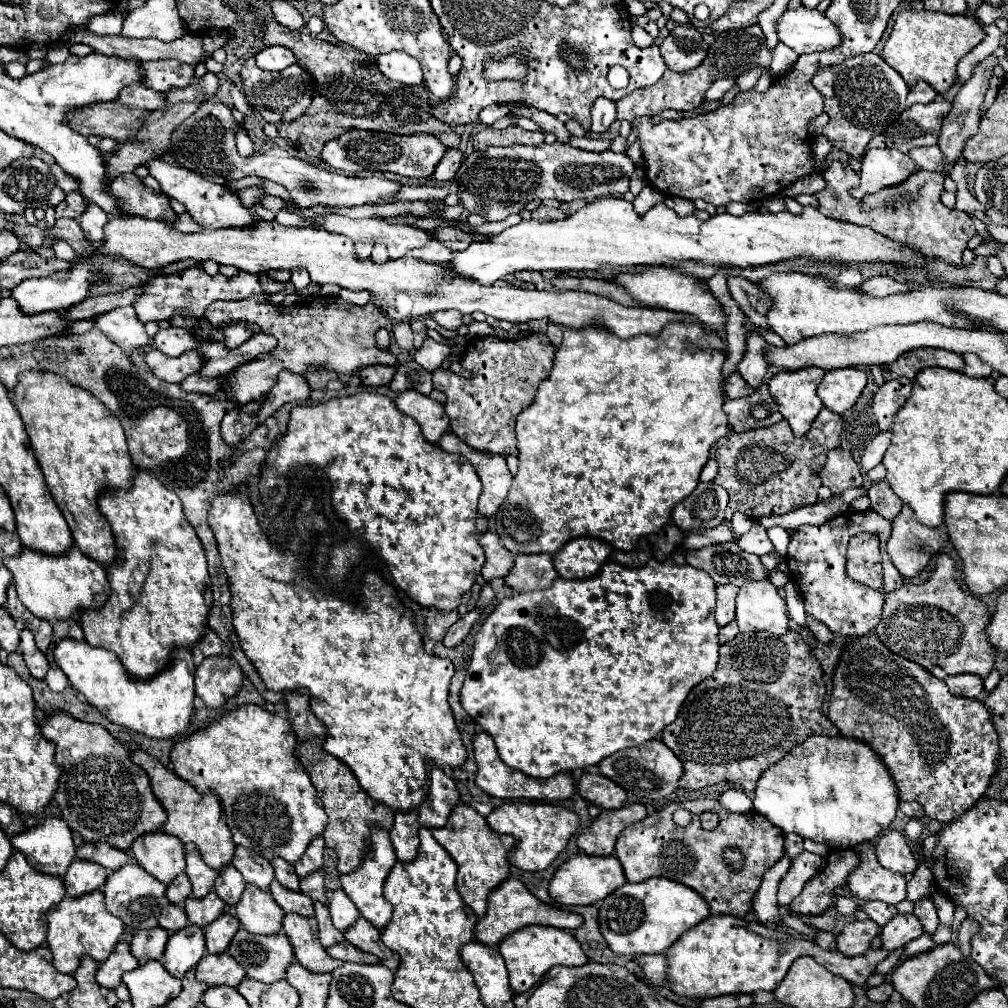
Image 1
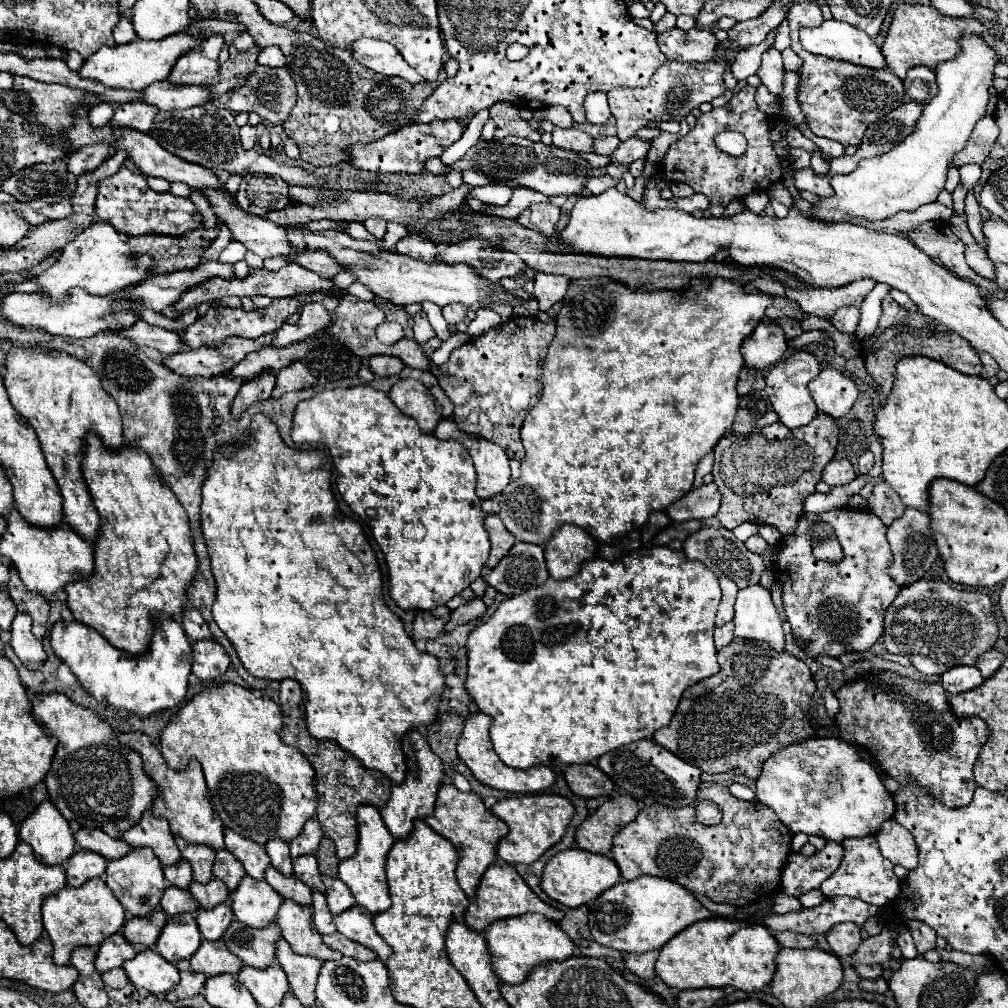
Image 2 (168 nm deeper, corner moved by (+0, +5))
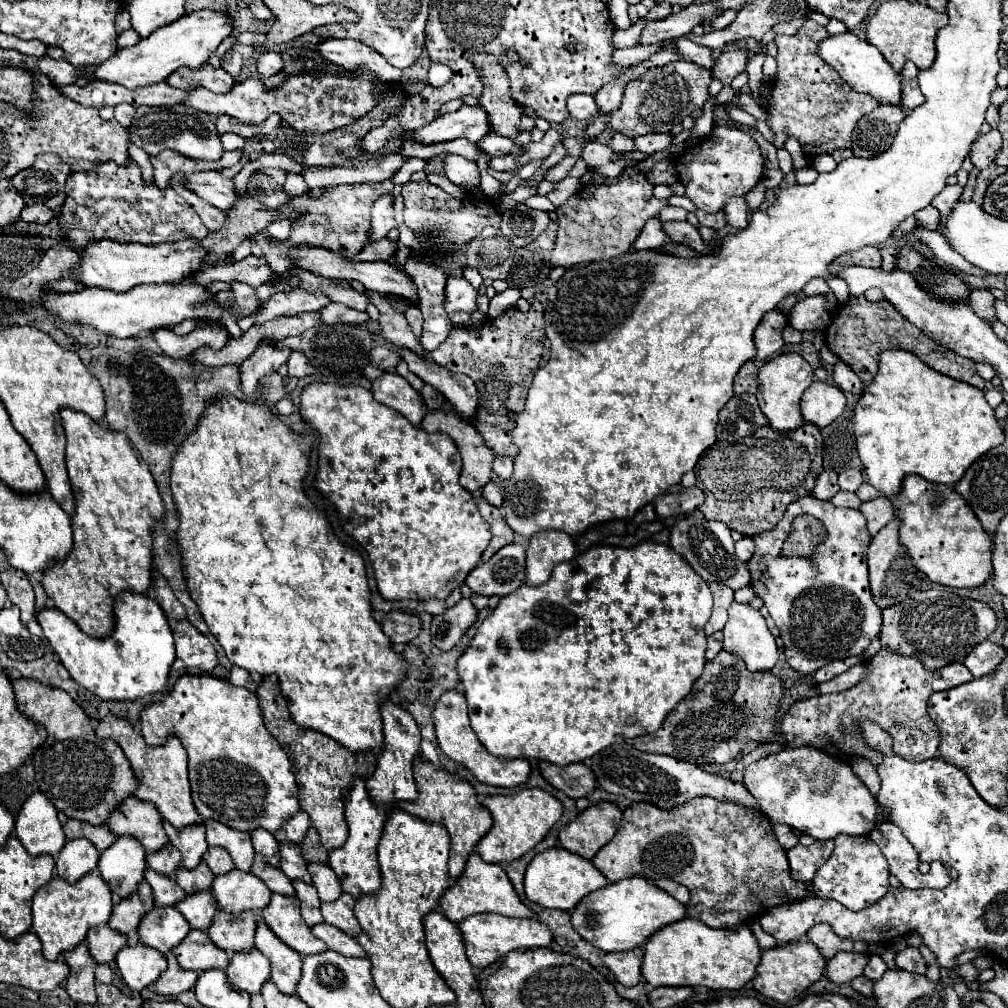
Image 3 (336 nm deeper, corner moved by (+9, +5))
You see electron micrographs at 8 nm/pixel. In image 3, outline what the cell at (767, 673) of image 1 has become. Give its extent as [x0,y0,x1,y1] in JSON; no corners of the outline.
[632,650,782,766]

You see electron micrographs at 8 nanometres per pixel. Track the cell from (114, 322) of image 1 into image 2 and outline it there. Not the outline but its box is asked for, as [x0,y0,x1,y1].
[115,318,183,356]

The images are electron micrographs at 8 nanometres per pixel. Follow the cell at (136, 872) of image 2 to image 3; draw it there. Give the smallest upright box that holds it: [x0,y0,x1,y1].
[98,836,146,898]

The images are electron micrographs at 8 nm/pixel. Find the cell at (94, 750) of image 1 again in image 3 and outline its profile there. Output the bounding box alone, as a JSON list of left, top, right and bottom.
[12,678,136,826]

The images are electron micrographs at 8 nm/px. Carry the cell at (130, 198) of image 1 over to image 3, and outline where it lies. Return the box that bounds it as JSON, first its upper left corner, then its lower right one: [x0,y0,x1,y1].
[56,160,208,250]

